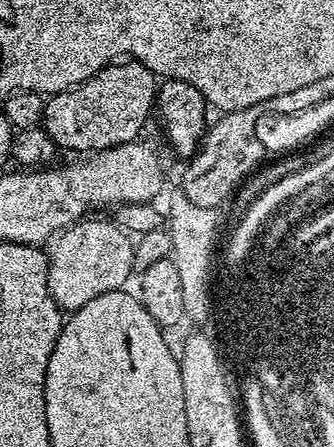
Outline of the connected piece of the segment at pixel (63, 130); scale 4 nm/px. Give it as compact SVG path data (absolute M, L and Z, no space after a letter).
M128 59L126 62L116 62L114 64L109 64L107 67L102 68L96 76L90 76L88 80L84 80L82 84L74 87L68 88L65 92L54 93L47 100L47 105L45 106L45 114L43 115L43 122L41 127L49 134L49 138L53 138L53 142L60 149L72 148L73 151L79 152L75 154L90 154L93 152L104 152L107 148L112 148L118 144L129 144L140 139L139 131L147 124L147 119L152 119L153 109L157 104L157 77L154 72L150 72L146 66L140 64L138 60Z

